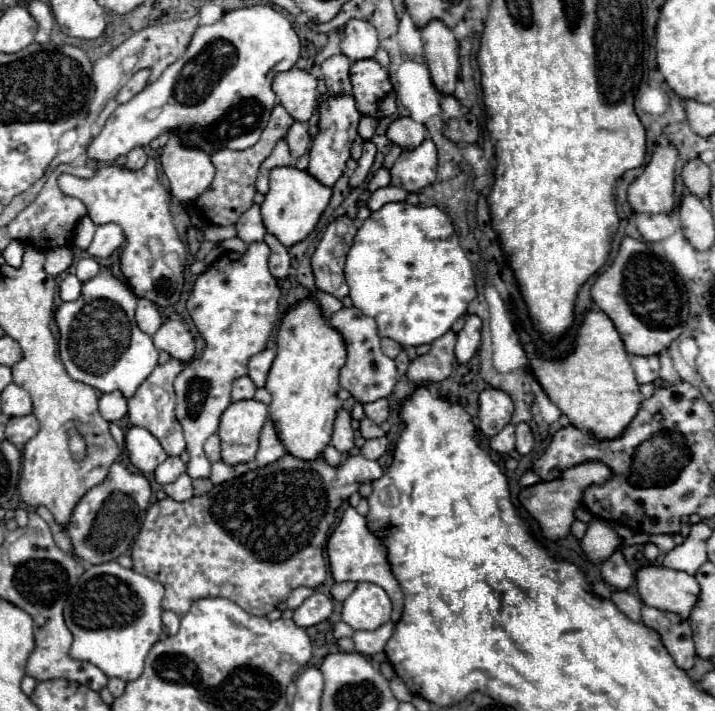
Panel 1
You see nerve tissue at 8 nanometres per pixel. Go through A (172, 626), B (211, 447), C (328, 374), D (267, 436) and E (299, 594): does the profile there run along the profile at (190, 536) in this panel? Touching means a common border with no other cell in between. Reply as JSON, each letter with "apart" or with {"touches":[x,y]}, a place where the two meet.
{"A":{"touches":[173,611]},"B":"apart","C":{"touches":[302,459]},"D":{"touches":[269,463]},"E":{"touches":[299,587]}}

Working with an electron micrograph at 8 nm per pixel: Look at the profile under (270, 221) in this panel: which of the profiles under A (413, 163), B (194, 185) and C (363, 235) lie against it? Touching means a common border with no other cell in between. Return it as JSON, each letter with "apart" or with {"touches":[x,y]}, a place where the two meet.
{"A":"apart","B":"apart","C":"apart"}

